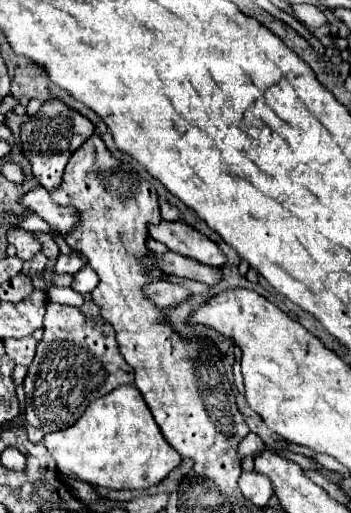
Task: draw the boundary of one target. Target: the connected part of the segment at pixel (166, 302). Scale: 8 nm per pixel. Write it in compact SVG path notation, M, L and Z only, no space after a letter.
M160 281L160 283L152 283L144 289L144 293L160 307L160 309L168 309L168 307L176 307L182 301L186 301L192 293L188 289L184 289L182 285L170 283L170 281Z

